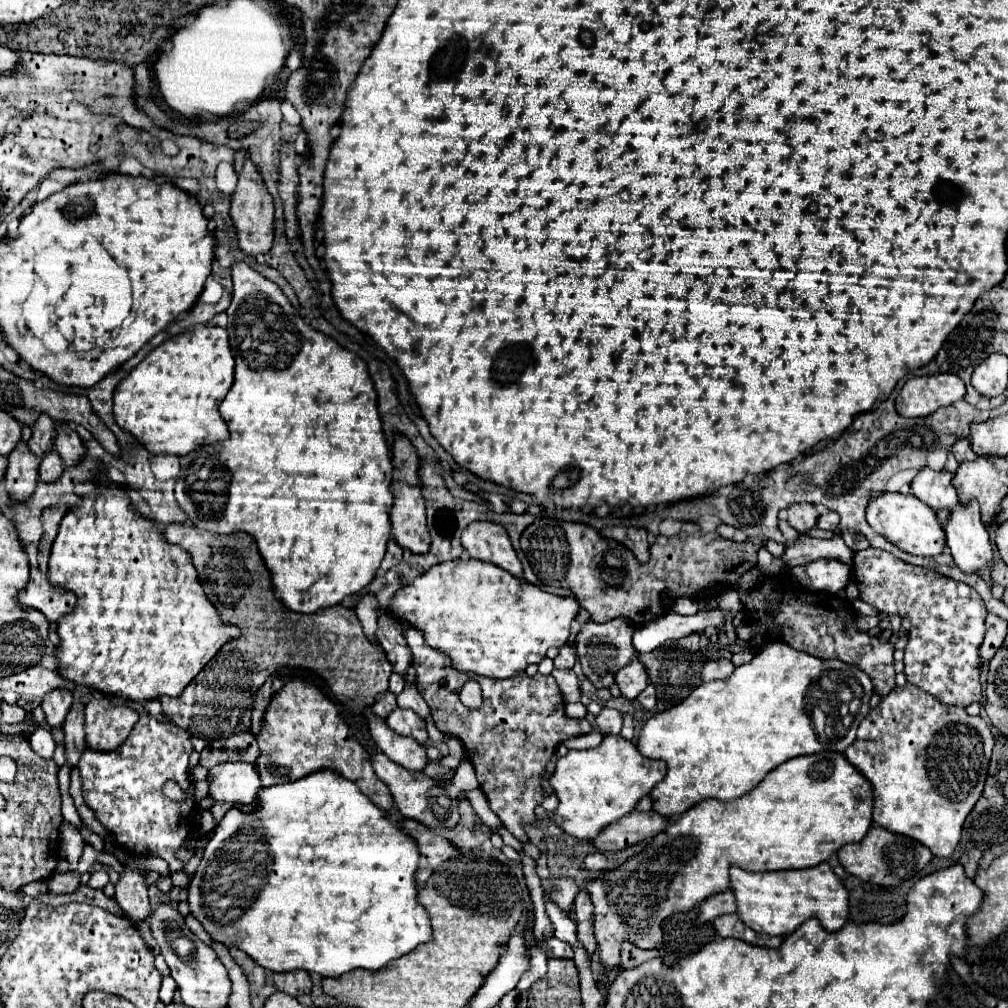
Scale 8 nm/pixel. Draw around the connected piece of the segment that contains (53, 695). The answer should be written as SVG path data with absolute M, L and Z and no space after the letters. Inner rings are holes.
M54 689L50 691L48 695L44 695L44 701L42 701L42 709L44 709L44 715L46 715L46 723L52 727L52 729L60 729L70 707L72 707L72 693L70 691L60 691L60 689Z

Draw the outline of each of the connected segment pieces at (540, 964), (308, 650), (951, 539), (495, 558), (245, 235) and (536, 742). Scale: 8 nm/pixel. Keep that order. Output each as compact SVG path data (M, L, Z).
M528 949L528 955L530 955L530 967L524 971L520 983L516 985L516 989L522 993L522 991L528 991L536 981L544 979L546 975L546 955L542 949Z
M172 523L164 529L164 539L188 551L204 593L216 605L220 619L242 631L242 637L228 641L180 697L160 699L164 717L170 723L206 741L250 731L254 693L278 667L296 667L296 659L316 659L316 663L320 663L320 677L330 687L334 699L350 713L362 713L374 703L376 695L388 691L392 665L386 655L366 639L354 611L342 605L312 615L288 611L274 597L270 573L250 535L216 535L192 525Z
M976 499L952 507L944 527L946 543L956 565L966 573L976 573L992 563L992 545L980 519Z
M472 523L462 533L462 547L472 559L488 561L522 579L522 565L512 549L506 529L498 523Z
M236 151L236 161L234 169L238 175L238 185L232 193L232 207L230 207L230 217L238 235L238 249L254 259L260 259L270 251L272 239L274 239L274 203L270 193L266 191L262 177L258 175L256 165L252 163L250 155L244 151Z
M406 627L404 637L412 649L412 665L416 669L416 685L430 707L432 721L442 733L454 733L466 747L468 759L474 763L480 789L484 791L490 809L502 825L522 843L528 841L524 825L536 823L534 809L542 803L540 773L556 751L556 745L570 737L590 733L592 725L586 719L568 719L562 693L552 675L528 677L526 673L512 679L488 679L474 675L482 687L482 707L468 709L458 697L458 689L472 679L470 673L460 673L450 667L450 661L440 651L424 643L424 635Z

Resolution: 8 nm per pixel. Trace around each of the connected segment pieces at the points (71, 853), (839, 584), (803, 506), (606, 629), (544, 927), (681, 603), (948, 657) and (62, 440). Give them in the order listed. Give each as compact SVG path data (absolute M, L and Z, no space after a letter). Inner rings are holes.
M62 823L62 827L60 827L60 845L62 845L62 851L68 857L69 871L75 871L78 859L82 855L82 849L84 849L84 841L80 837L80 831L74 829L68 823Z
M816 559L792 569L794 581L810 591L836 593L844 589L852 579L852 567L836 559Z
M798 503L798 505L790 505L788 507L788 523L798 531L798 533L806 533L810 531L818 521L818 511L814 505L808 503Z
M616 617L608 623L588 621L582 627L582 631L576 637L576 655L578 655L578 661L582 665L586 679L590 679L590 683L596 689L610 687L614 683L616 671L620 671L624 665L628 665L638 655L632 645L632 635L634 635L634 625L624 617Z
M544 899L532 901L532 903L534 903L534 909L536 909L536 913L534 913L534 935L536 935L536 939L546 941L554 935L554 925L548 919L548 913L544 909Z
M690 598L678 599L672 610L682 616L694 615L699 611L699 603L697 600Z
M866 549L854 555L854 581L862 601L874 605L880 613L898 613L910 619L910 641L904 651L908 683L928 691L946 705L968 707L974 701L982 701L978 649L984 641L984 619L988 611L970 585L932 569L918 575L914 565L880 549Z
M56 423L56 453L60 453L62 461L66 465L76 465L82 457L84 457L84 445L82 445L82 439L78 437L76 431L70 429L68 423Z

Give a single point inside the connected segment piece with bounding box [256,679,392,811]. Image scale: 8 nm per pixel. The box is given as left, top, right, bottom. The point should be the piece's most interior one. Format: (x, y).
(302, 732)

